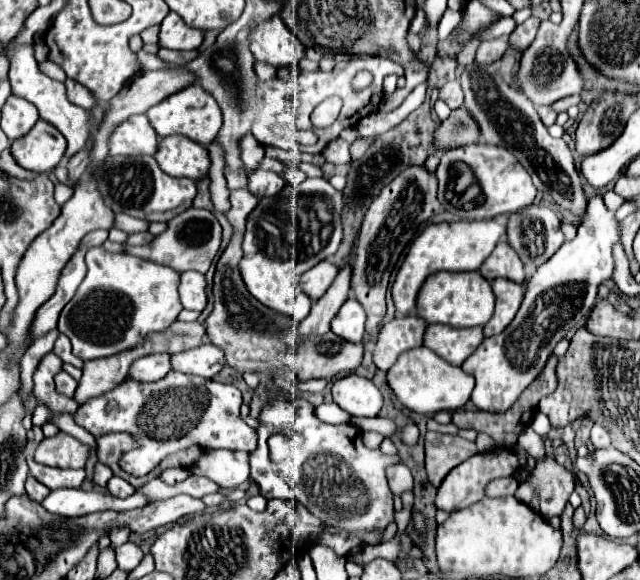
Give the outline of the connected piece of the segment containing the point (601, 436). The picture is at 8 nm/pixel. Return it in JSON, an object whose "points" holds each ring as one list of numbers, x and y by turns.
{"points":[[593,425,593,429,591,429,591,441,593,441,593,445,595,445,597,449,609,447,609,443,611,443,607,429,601,427,601,425]]}

